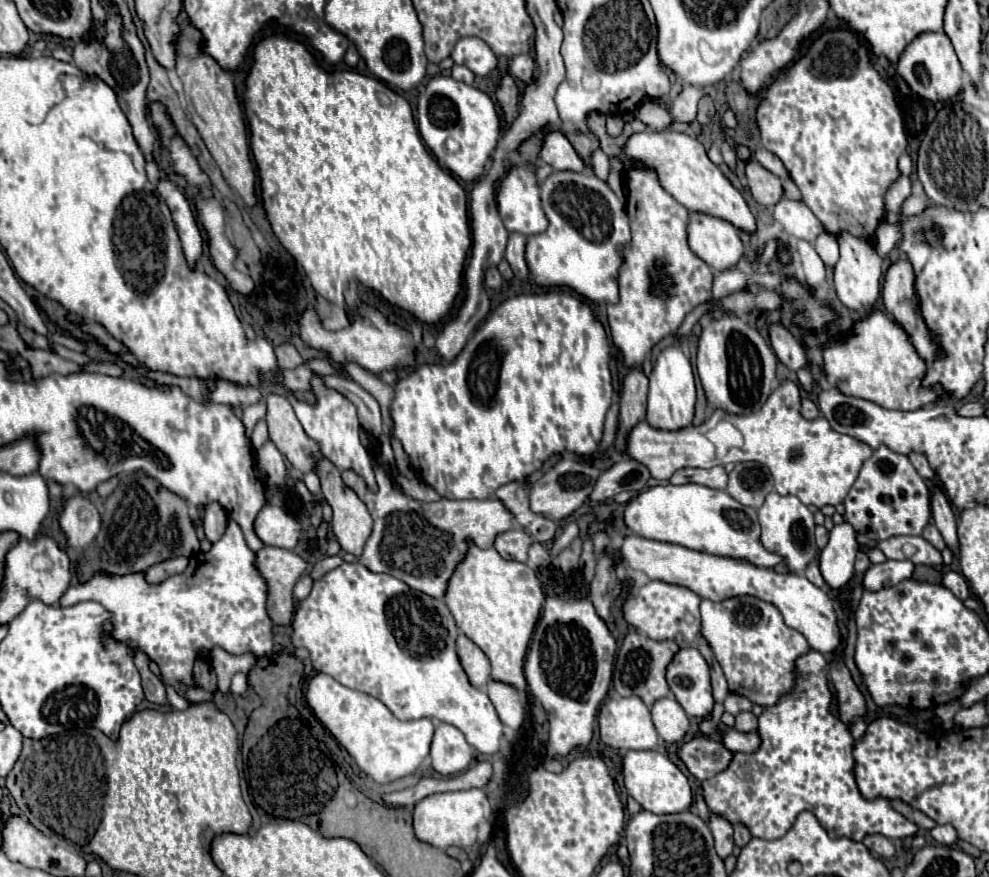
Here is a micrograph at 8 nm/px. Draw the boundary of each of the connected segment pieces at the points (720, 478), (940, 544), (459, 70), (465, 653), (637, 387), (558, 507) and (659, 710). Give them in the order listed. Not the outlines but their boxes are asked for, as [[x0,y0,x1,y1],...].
[[671,466,727,490],[922,524,945,550],[451,66,475,84],[457,634,491,688],[615,370,647,452],[529,458,599,522],[651,696,689,744]]

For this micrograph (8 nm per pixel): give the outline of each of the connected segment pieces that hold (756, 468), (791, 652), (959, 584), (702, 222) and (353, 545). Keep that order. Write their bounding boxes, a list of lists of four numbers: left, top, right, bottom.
[[727,462,771,508],[701,596,809,706],[943,570,969,600],[687,212,745,272],[315,458,373,556]]

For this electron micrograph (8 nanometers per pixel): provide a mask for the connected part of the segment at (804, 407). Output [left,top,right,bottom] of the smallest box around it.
[801,398,819,420]

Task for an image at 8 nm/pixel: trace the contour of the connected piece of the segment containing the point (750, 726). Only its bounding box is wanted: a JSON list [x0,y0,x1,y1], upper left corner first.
[735,712,757,732]

